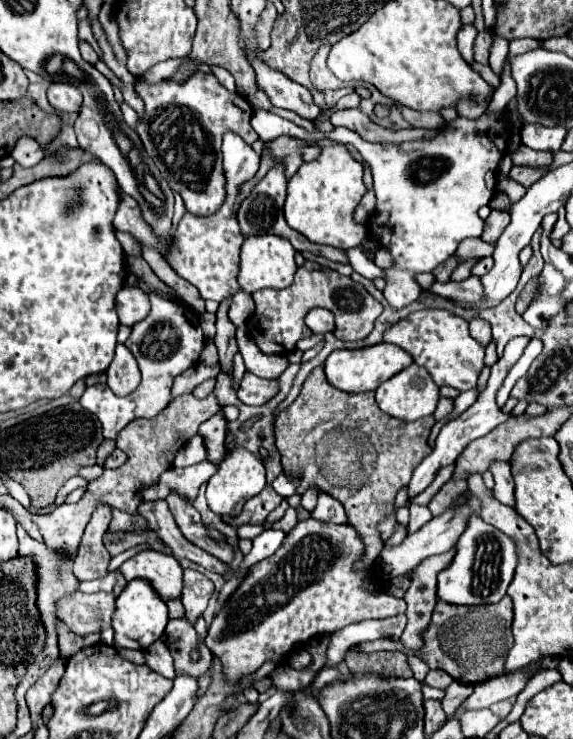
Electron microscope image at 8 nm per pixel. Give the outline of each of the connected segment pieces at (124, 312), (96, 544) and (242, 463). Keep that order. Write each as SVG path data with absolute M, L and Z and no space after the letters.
M131 285L131 287L123 287L117 293L115 307L121 319L121 325L135 325L137 321L149 315L151 301L149 301L149 295L139 285Z
M99 503L93 519L89 521L83 533L83 539L75 557L73 573L81 582L101 579L107 575L111 555L103 545L103 533L107 531L111 519L113 519L113 507L107 503Z
M233 449L229 457L221 461L219 471L207 481L207 505L217 515L229 515L237 517L247 503L247 499L259 495L265 489L265 467L261 463L261 457L245 451L245 449Z

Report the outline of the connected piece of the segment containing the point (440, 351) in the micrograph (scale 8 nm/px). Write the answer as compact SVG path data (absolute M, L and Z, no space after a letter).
M413 311L409 317L387 327L387 331L383 333L383 341L399 345L407 353L411 353L413 361L419 367L425 367L439 387L449 385L459 391L467 391L477 385L477 377L483 369L485 347L471 337L467 321L453 311Z

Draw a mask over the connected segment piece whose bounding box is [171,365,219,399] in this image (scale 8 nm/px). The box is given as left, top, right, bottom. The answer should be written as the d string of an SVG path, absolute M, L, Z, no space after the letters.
M195 365L195 367L183 371L183 373L177 377L177 381L173 383L173 391L171 391L173 395L171 395L171 399L181 397L181 395L185 395L185 393L191 393L201 381L205 381L205 379L209 379L209 377L215 377L217 373L219 373L219 365L217 365L217 367Z

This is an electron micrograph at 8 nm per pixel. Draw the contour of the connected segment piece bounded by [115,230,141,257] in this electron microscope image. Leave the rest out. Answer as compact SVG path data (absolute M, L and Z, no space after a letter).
M116 231L116 237L119 239L123 250L126 255L140 257L141 256L141 246L139 242L129 233Z

